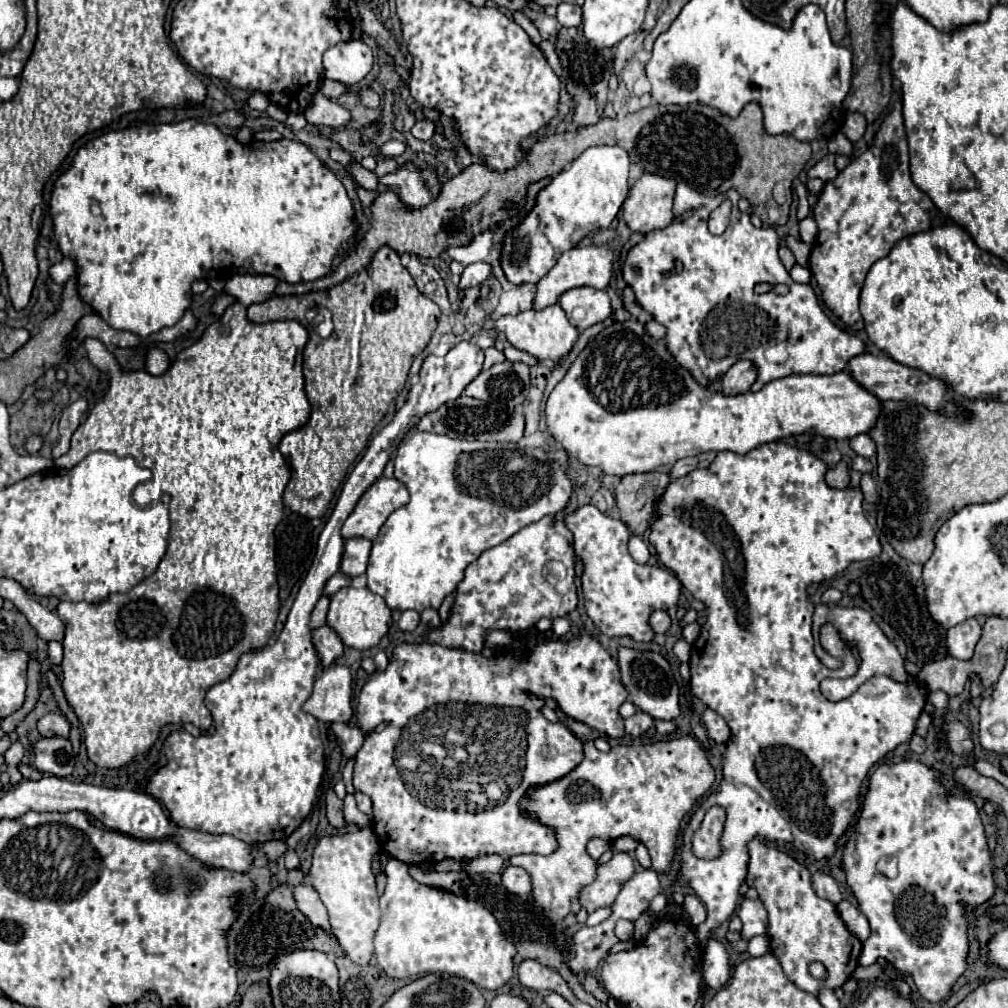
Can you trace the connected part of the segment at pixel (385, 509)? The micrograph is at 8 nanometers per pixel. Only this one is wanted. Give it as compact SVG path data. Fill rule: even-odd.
M379 478L357 502L355 510L345 520L341 534L349 538L373 540L391 512L409 502L407 488L395 478Z

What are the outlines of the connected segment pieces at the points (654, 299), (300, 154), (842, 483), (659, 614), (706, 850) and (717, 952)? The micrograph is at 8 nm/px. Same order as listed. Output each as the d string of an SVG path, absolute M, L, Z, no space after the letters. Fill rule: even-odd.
M677 184L675 202L673 202L675 220L665 228L647 232L643 240L627 252L627 258L623 264L623 280L627 282L627 286L633 288L637 304L645 312L649 312L653 320L657 320L659 324L667 328L665 338L663 338L667 350L677 360L677 364L689 370L691 376L703 386L717 382L739 358L751 360L757 368L757 380L751 388L753 392L761 390L767 382L775 378L785 378L791 374L835 374L835 372L845 370L847 362L865 350L861 338L839 330L827 318L827 314L821 310L819 300L809 284L797 284L791 280L789 272L785 270L785 266L781 264L777 256L777 248L779 248L777 232L773 228L755 228L749 220L749 214L739 212L737 202L739 202L737 190L729 190L721 196L709 198L689 188L687 184ZM725 198L733 202L731 222L729 222L729 228L721 236L713 236L707 230L707 218L711 210L715 208L715 204L721 204ZM691 208L695 210L695 214L687 220L679 220L679 216ZM675 262L681 262L679 270L675 270ZM633 266L637 266L641 272L635 274ZM761 282L787 284L789 294L785 296L779 296L775 292L755 294L755 286ZM777 342L787 344L789 360L785 360L785 364L769 364L763 356L767 346L777 344Z
M183 120L175 124L147 124L133 122L123 130L111 130L107 134L89 140L81 146L71 162L71 166L57 178L53 184L49 214L53 220L53 234L59 244L63 256L69 256L77 266L77 294L115 330L129 330L139 336L149 336L159 332L165 326L173 326L185 310L191 306L191 284L195 280L213 278L219 270L235 270L245 268L253 274L271 274L277 280L285 280L291 284L297 282L313 282L331 272L333 258L347 252L347 246L353 244L355 234L359 232L359 224L355 222L353 202L341 184L341 180L301 142L281 138L273 142L253 140L249 144L239 144L233 136L223 134L215 124L203 124L195 120Z
M839 462L835 468L827 472L827 484L831 488L847 488L849 486L849 468L847 462Z
M663 610L653 612L653 616L651 616L651 626L653 626L655 632L665 634L665 632L671 628L671 618L669 618L669 614L663 612Z
M711 806L705 812L701 826L693 832L693 854L697 858L717 858L721 854L719 836L725 824L725 810L721 806Z
M713 938L707 940L703 978L705 978L705 984L709 988L713 988L713 990L721 990L727 984L727 980L731 978L727 950L725 950L725 946L721 942L717 942Z

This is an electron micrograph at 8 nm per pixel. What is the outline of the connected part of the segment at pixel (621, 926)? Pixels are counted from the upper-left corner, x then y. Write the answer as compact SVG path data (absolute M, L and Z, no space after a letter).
M619 920L617 928L615 928L615 934L617 934L619 940L631 940L633 938L633 922Z

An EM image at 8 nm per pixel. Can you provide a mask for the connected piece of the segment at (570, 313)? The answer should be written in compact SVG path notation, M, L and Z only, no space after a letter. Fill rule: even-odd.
M573 288L565 292L559 300L561 308L565 310L569 322L579 330L585 330L593 324L603 322L611 316L611 300L605 290L597 288Z

